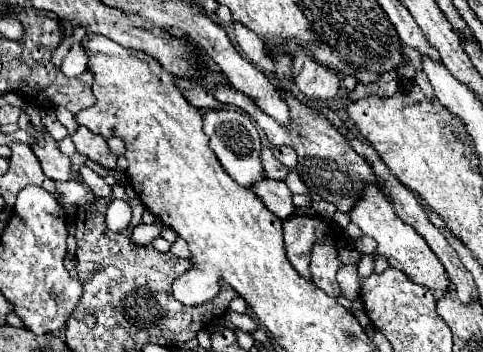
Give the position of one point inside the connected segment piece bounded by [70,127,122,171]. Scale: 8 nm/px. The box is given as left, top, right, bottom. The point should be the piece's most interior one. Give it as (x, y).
(95, 147)

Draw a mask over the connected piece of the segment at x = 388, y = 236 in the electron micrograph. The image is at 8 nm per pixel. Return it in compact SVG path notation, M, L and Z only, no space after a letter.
M368 185L366 189L368 191L364 191L364 197L360 199L360 203L356 203L356 207L352 209L350 221L356 223L364 235L370 235L378 243L376 255L384 257L392 267L404 271L414 283L420 283L428 291L436 291L436 297L446 295L450 291L448 273L444 271L444 265L440 263L440 259L436 259L428 243L422 239L422 235L416 235L416 231L412 231L412 227L408 227L396 215L392 203L382 195L382 191L378 191L374 185L372 187Z

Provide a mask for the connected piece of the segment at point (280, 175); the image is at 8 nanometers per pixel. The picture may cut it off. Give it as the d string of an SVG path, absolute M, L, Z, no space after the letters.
M268 147L262 149L262 163L264 163L264 169L266 169L266 177L270 177L270 179L284 181L286 175L290 173L288 167L284 167L278 159L274 159L274 155L272 155L272 151Z

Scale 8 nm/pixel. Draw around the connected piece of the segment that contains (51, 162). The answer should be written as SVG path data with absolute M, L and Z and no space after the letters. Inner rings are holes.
M40 131L40 139L32 147L32 151L36 153L46 177L50 177L54 181L68 181L72 177L72 171L70 171L72 161L70 161L70 157L60 153L58 143L52 139L52 135Z

